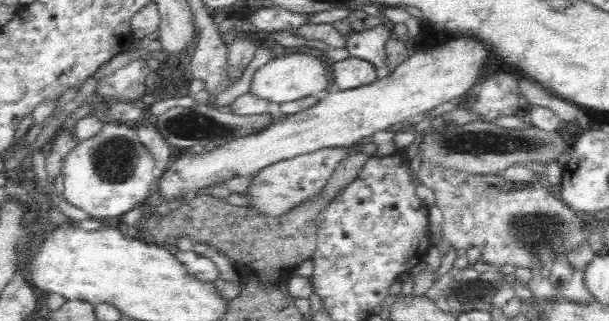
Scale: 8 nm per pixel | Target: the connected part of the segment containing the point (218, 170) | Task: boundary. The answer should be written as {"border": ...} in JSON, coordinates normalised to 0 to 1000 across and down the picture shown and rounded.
{"border":[[[777,112],[729,121],[722,137],[683,159],[642,231],[621,243],[606,268],[540,290],[514,336],[455,371],[424,414],[378,436],[350,470],[335,467],[328,483],[309,477],[297,486],[276,517],[256,567],[255,589],[264,595],[274,629],[300,604],[314,604],[317,617],[337,579],[346,579],[350,567],[360,576],[366,555],[383,542],[409,548],[448,505],[481,492],[488,480],[507,480],[527,461],[580,458],[599,424],[635,405],[652,380],[695,364],[703,346],[724,324],[732,327],[744,305],[773,299],[800,234],[796,206],[803,174],[805,143]]]}

